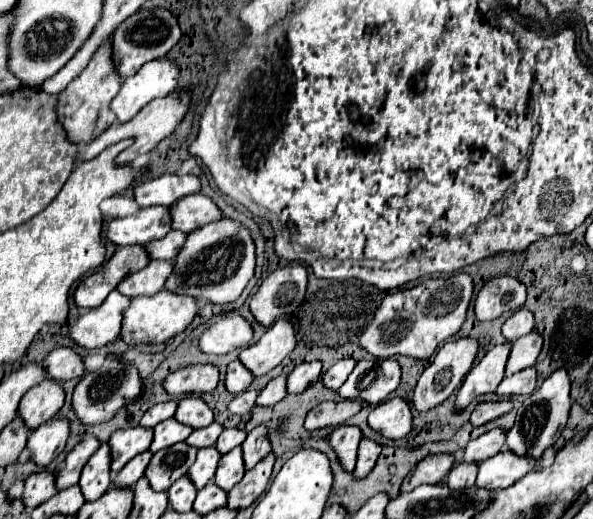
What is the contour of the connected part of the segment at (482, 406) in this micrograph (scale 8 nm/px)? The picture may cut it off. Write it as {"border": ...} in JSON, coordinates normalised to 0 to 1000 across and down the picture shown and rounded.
{"border":[[[821,771],[821,775],[808,775],[801,782],[801,790],[794,794],[794,805],[791,813],[798,821],[811,821],[852,794],[858,794],[865,786],[865,775],[862,771]]]}

